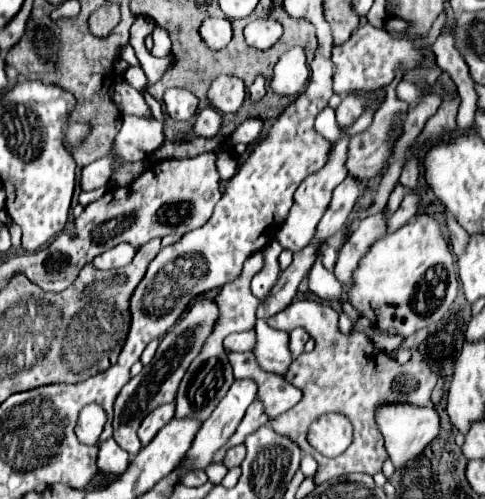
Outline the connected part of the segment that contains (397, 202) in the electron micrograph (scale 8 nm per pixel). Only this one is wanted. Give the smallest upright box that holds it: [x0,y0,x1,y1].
[387,184,405,212]

